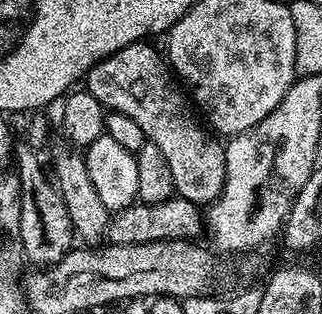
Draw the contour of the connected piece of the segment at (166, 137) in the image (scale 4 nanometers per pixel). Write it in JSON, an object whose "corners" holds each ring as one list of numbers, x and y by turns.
{"corners":[[147,42,130,43,124,49,118,50,108,58,94,64,84,76,85,90,107,110,124,113,139,125,147,140,156,144,161,153,167,158,171,168,174,190,182,199,192,200,199,207,207,206,218,199,226,184,226,152,223,144,201,123,195,110,177,83,173,72,169,69,165,58]]}

